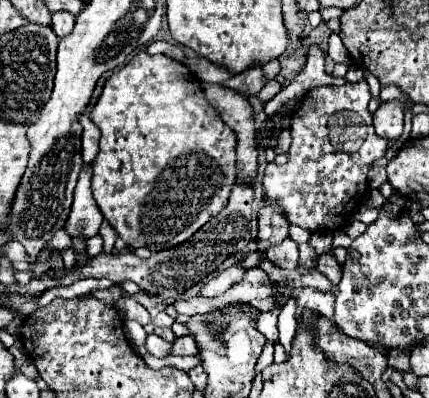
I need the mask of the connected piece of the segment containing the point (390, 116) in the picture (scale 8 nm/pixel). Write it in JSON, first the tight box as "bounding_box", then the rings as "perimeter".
{"bounding_box":[374,101,404,141],"perimeter":[[[398,101],[382,103],[378,107],[378,111],[374,113],[374,129],[376,129],[376,135],[380,135],[388,141],[396,141],[404,129],[404,107],[402,107],[402,103],[398,103]]]}

